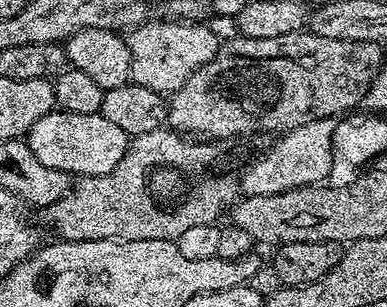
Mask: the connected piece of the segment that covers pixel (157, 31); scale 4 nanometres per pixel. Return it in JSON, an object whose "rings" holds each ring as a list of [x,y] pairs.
{"rings":[[[149,18],[127,33],[132,63],[131,83],[146,86],[161,94],[177,92],[198,69],[218,55],[222,41],[210,30],[207,23],[191,24],[188,18],[155,20]]]}

